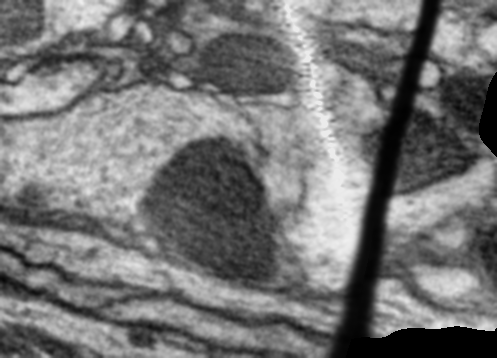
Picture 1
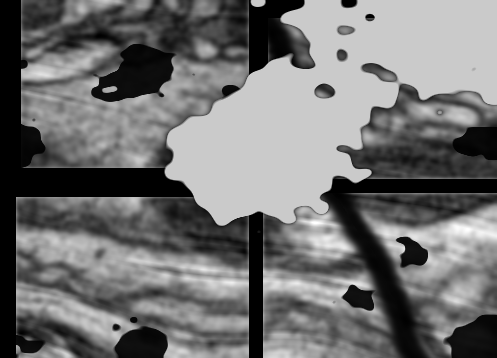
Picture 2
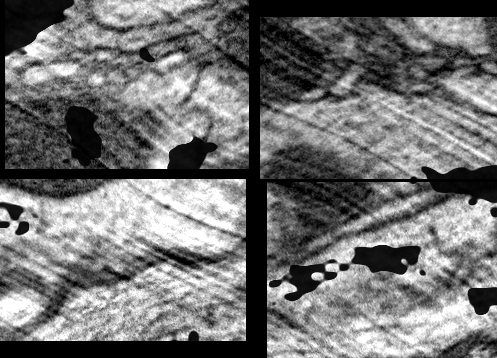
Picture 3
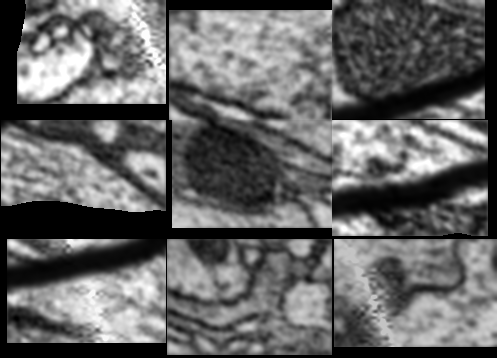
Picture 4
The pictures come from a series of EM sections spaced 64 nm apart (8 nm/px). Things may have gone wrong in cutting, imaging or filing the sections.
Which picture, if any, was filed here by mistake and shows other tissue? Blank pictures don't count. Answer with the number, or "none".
none

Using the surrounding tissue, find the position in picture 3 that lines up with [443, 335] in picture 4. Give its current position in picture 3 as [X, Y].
[210, 203]

